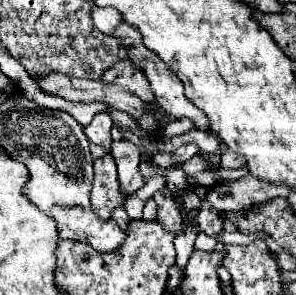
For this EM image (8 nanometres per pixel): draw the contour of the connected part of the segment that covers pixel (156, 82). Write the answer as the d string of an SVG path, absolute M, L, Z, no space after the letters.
M123 22L123 24L119 24L119 28L115 30L115 36L121 40L121 44L125 44L131 62L137 64L139 68L143 68L143 72L145 72L145 76L147 76L147 80L149 80L149 84L151 84L151 90L153 90L153 94L155 94L155 102L157 102L167 114L171 114L173 118L189 118L199 130L211 134L209 118L207 118L199 108L195 108L195 104L189 102L189 98L187 98L185 92L183 92L181 80L167 68L167 64L163 64L163 60L161 60L153 50L149 50L149 48L143 46L143 36L141 36L141 32L137 32L137 28L133 28L131 24Z

